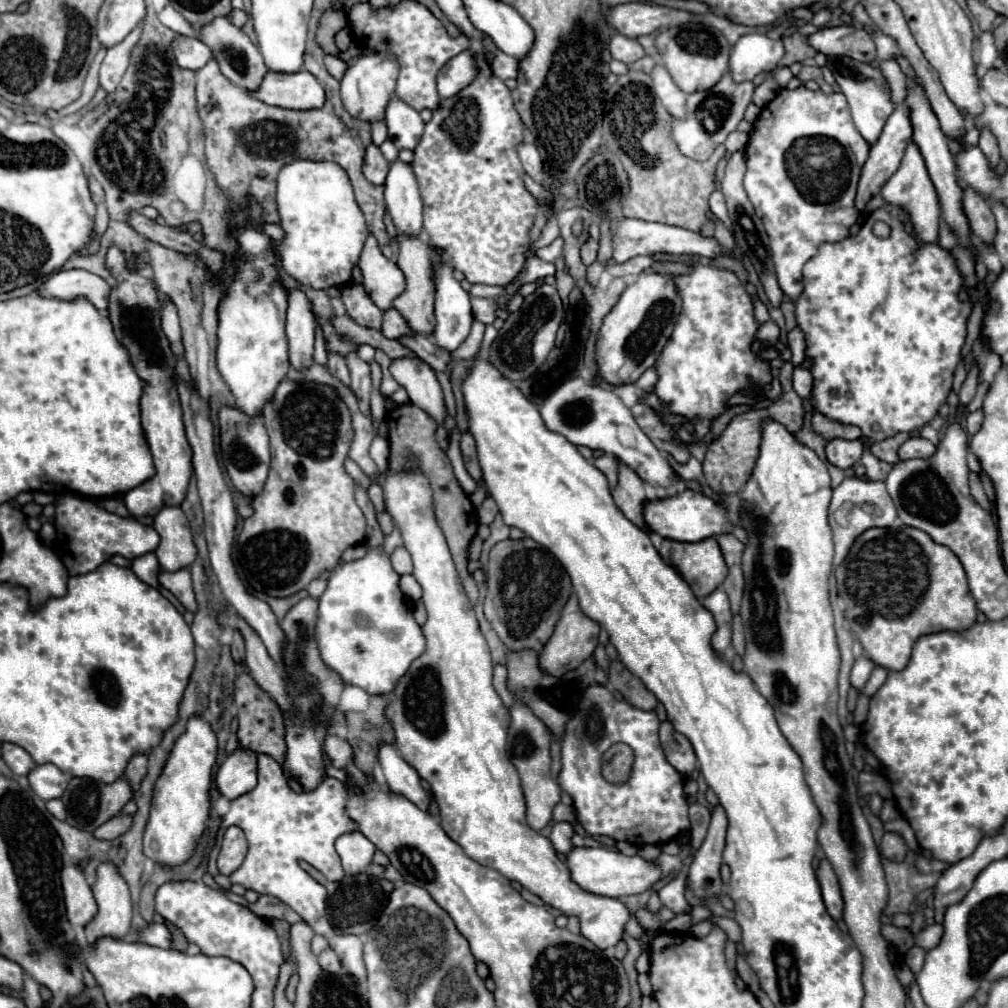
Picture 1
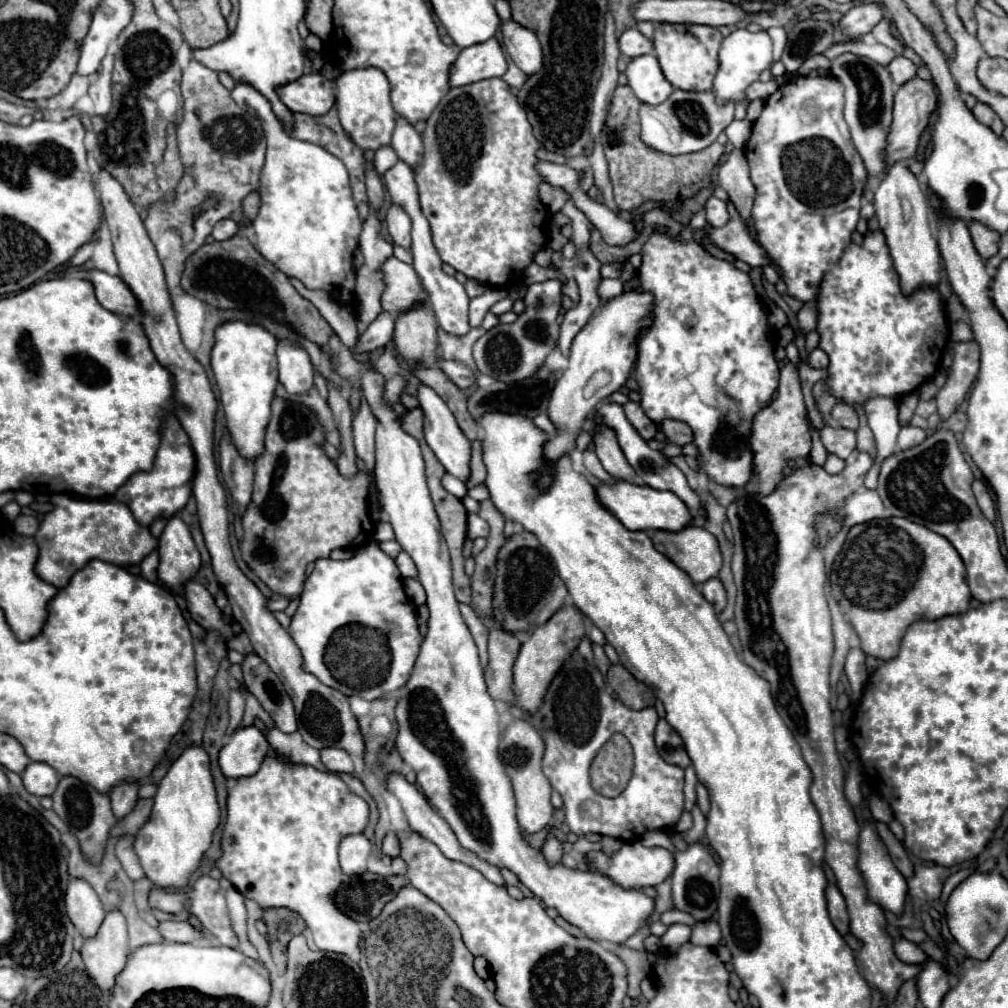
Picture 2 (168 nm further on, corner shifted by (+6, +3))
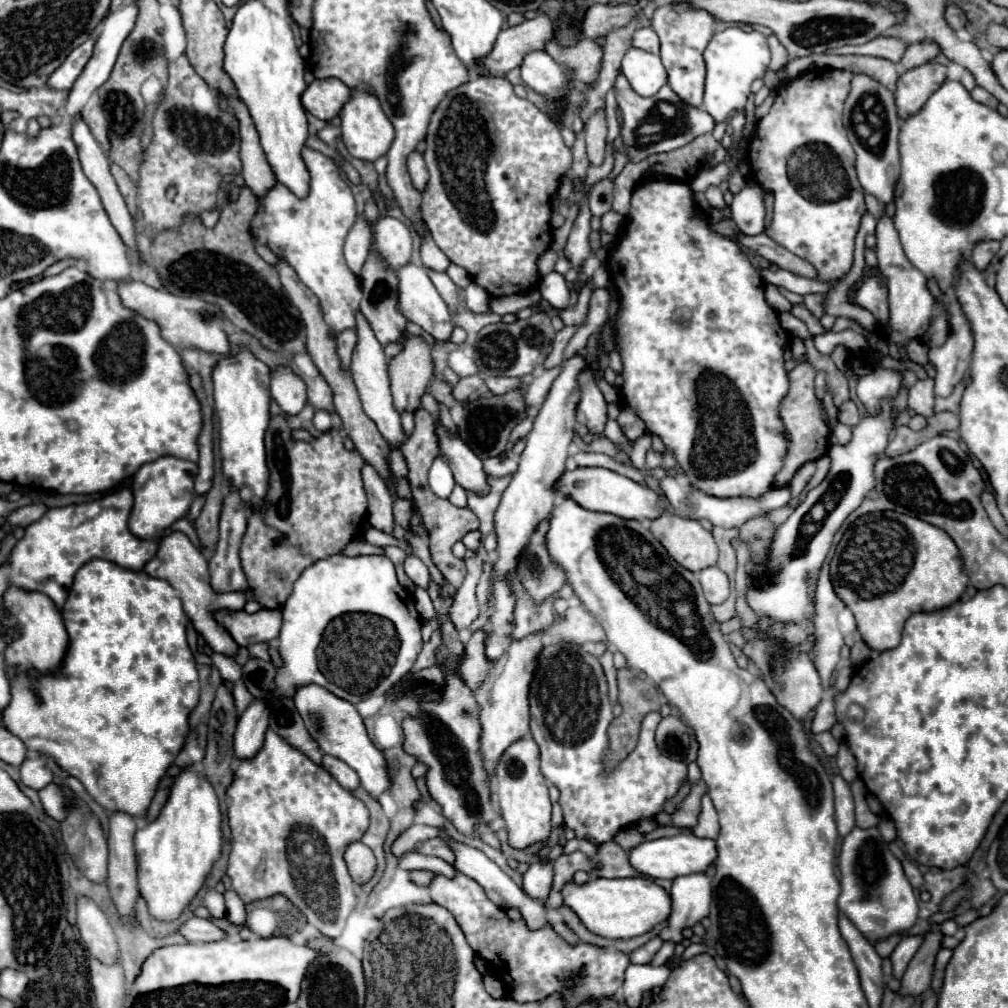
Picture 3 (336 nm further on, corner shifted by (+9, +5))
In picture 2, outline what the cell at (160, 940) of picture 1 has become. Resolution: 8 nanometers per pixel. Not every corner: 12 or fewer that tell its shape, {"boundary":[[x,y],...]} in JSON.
{"boundary":[[160,922],[162,938],[168,942],[194,942],[202,938],[188,922]]}

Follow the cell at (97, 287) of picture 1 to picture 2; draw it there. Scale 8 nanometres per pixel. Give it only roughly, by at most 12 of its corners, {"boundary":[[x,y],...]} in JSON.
{"boundary":[[90,270],[96,300],[114,314],[138,316],[120,276]]}

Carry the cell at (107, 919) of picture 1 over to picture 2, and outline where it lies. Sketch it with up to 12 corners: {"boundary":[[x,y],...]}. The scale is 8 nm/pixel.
{"boundary":[[106,912],[80,948],[104,994],[128,956],[126,920]]}

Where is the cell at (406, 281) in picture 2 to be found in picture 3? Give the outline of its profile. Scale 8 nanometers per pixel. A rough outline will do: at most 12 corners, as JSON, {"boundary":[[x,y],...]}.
{"boundary":[[423,266],[399,272],[399,310],[435,340],[453,322]]}

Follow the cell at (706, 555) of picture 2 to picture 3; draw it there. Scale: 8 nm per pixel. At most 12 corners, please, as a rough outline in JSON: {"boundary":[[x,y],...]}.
{"boundary":[[651,520],[651,534],[691,572],[717,564],[717,544],[697,520]]}

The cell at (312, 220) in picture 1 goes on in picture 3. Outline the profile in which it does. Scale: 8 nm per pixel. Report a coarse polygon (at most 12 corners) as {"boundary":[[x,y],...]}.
{"boundary":[[311,148],[309,196],[275,184],[251,234],[293,266],[337,336],[359,278],[343,258],[357,218],[335,160]]}

